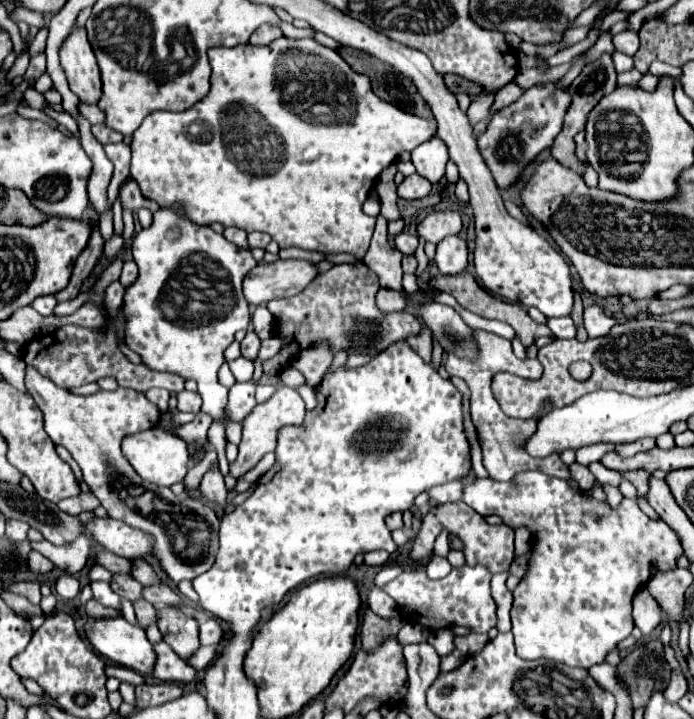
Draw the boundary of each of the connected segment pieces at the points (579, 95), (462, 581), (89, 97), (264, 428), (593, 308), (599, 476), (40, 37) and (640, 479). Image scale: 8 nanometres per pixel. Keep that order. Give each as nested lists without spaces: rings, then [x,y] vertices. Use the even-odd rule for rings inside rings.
[[[604,54],[600,60],[588,64],[588,66],[580,72],[580,76],[578,76],[578,78],[570,84],[570,88],[568,88],[568,92],[570,92],[570,96],[572,96],[572,104],[570,104],[566,116],[564,116],[564,126],[562,126],[562,132],[558,134],[558,148],[552,148],[552,156],[558,158],[560,162],[564,162],[568,168],[576,170],[578,174],[582,174],[582,166],[580,166],[580,162],[576,160],[576,156],[572,156],[572,154],[574,154],[574,146],[576,146],[576,144],[574,144],[574,136],[576,136],[580,130],[584,130],[588,112],[598,104],[598,100],[600,100],[604,94],[610,94],[614,88],[616,88],[616,72],[614,72],[614,64],[612,64],[612,56],[608,56],[608,54]]]
[[[460,566],[442,580],[430,580],[424,568],[418,568],[402,572],[396,580],[388,582],[384,590],[398,602],[408,622],[420,622],[430,630],[462,624],[472,632],[488,632],[496,624],[496,602],[490,594],[490,578],[492,574],[484,566]]]
[[[74,28],[60,48],[60,62],[66,72],[70,90],[82,104],[98,104],[102,92],[100,70],[86,38],[86,30]]]
[[[288,386],[278,388],[268,402],[256,404],[242,422],[242,442],[238,444],[238,458],[234,462],[230,462],[230,476],[234,476],[238,480],[248,470],[252,470],[266,452],[274,452],[278,430],[286,424],[302,424],[304,414],[306,414],[304,400],[300,398],[300,394],[294,388],[288,388]]]
[[[590,304],[584,308],[584,326],[590,338],[606,336],[608,330],[614,326],[614,318],[610,318],[598,304]]]
[[[592,462],[588,468],[590,468],[590,472],[596,476],[596,480],[598,480],[600,484],[620,486],[620,480],[622,480],[622,478],[618,478],[616,470],[608,470],[608,468],[604,468],[600,462]]]
[[[46,28],[38,30],[38,34],[34,36],[34,40],[32,40],[32,44],[30,44],[30,56],[38,54],[38,52],[44,52],[44,46],[46,46],[46,36],[48,36],[48,30],[46,30]]]
[[[636,470],[636,472],[626,472],[626,476],[624,476],[626,480],[630,480],[632,484],[636,484],[636,488],[638,488],[638,492],[644,496],[646,494],[646,478],[648,478],[648,472],[644,472],[644,470]]]

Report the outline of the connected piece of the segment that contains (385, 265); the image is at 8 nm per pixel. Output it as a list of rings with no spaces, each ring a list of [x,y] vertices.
[[[378,214],[374,238],[368,254],[364,256],[364,264],[368,264],[378,274],[382,286],[390,286],[396,292],[404,292],[400,260],[402,260],[402,254],[388,238],[388,220],[384,220],[384,216]]]

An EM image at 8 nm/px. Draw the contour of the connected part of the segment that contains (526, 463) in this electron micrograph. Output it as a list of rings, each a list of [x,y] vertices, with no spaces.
[[[478,330],[476,332],[476,340],[478,340],[478,346],[480,346],[480,356],[478,360],[474,362],[468,362],[468,360],[462,360],[462,358],[456,358],[456,356],[448,356],[444,368],[448,374],[452,376],[458,376],[462,378],[468,388],[470,388],[470,414],[472,414],[472,422],[476,426],[476,432],[480,436],[480,446],[482,446],[482,454],[484,454],[484,468],[488,470],[490,478],[492,480],[512,480],[512,476],[516,472],[524,472],[524,470],[538,470],[538,472],[544,472],[548,476],[556,476],[556,478],[564,478],[568,480],[570,484],[576,484],[572,478],[570,478],[570,472],[568,472],[568,466],[560,460],[560,456],[548,456],[548,458],[532,458],[528,456],[518,444],[522,444],[534,430],[536,430],[536,420],[518,420],[518,418],[510,418],[502,412],[500,404],[496,402],[496,398],[492,396],[492,376],[498,374],[498,372],[510,372],[517,371],[517,373],[524,379],[537,380],[543,374],[543,367],[538,359],[518,360],[514,354],[512,354],[512,346],[510,346],[510,340],[504,340],[496,334],[490,334],[490,332],[484,332],[484,330]]]

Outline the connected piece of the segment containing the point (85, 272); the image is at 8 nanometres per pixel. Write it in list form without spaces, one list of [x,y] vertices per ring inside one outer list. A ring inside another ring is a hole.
[[[92,206],[88,208],[88,216],[90,216],[90,224],[92,224],[92,236],[90,236],[90,240],[88,240],[88,246],[84,248],[84,252],[78,256],[78,260],[76,260],[76,264],[74,264],[72,278],[70,278],[68,286],[56,294],[58,302],[70,300],[70,298],[76,298],[76,296],[78,296],[78,292],[80,292],[82,286],[84,286],[84,280],[88,280],[88,276],[92,274],[92,270],[94,270],[98,258],[102,256],[104,238],[102,238],[102,234],[100,234],[98,214],[96,214],[96,210],[94,210]]]

